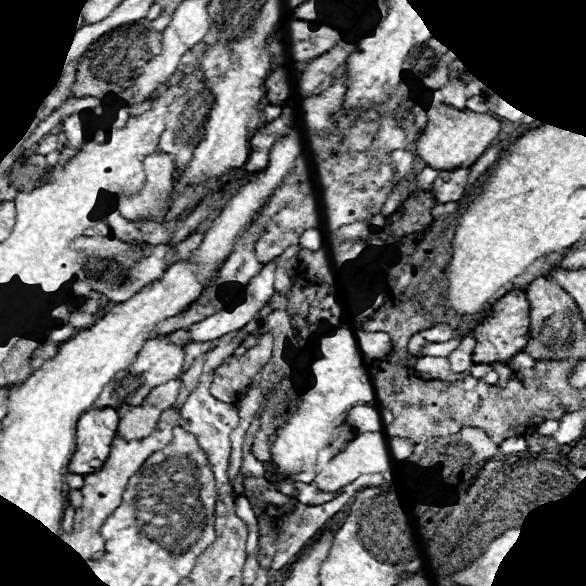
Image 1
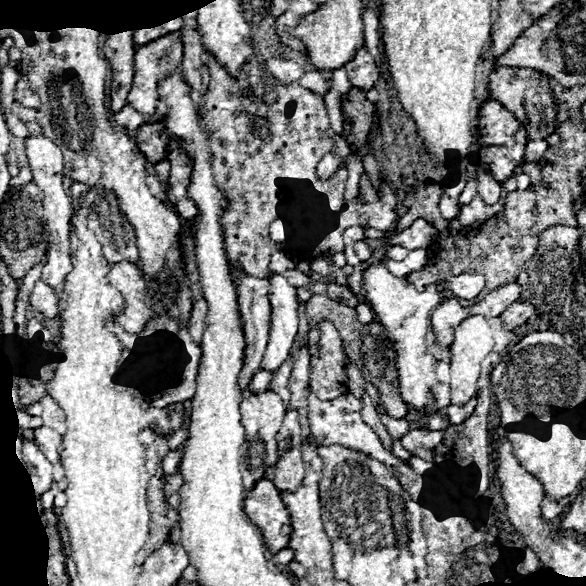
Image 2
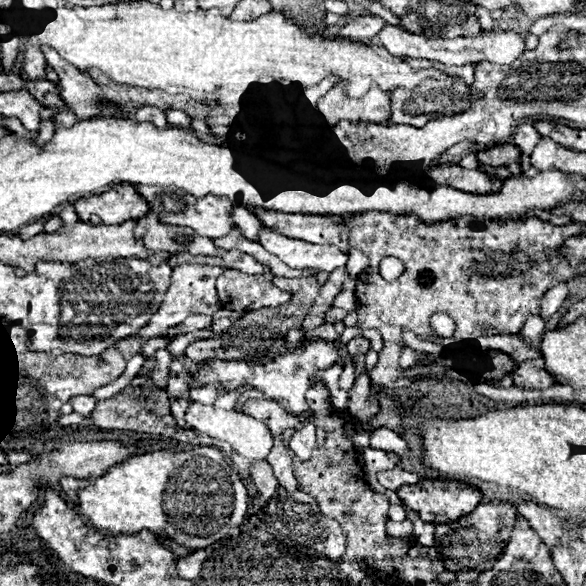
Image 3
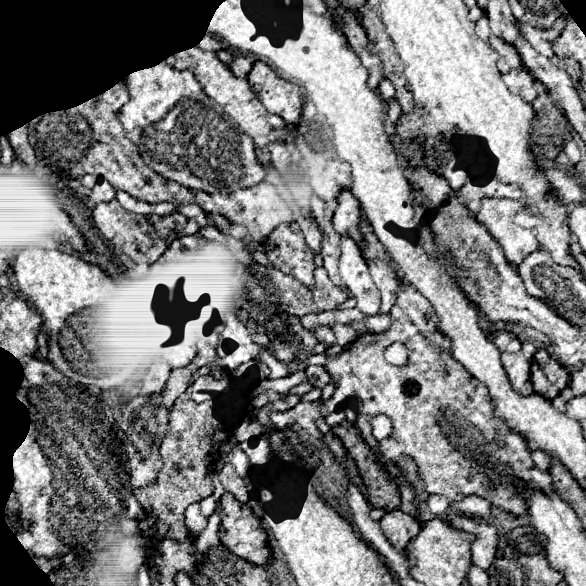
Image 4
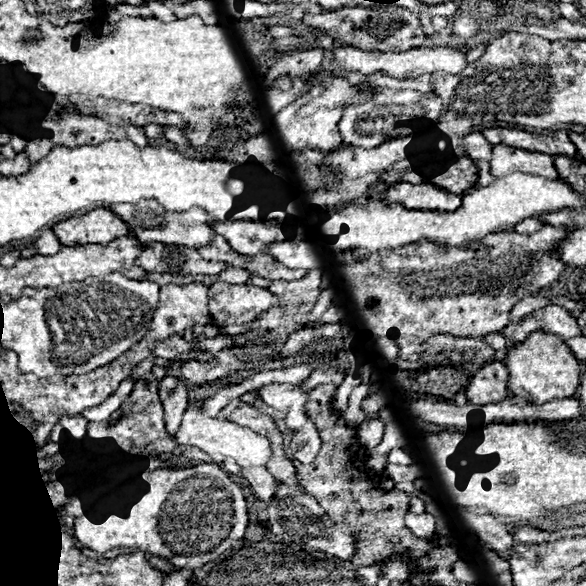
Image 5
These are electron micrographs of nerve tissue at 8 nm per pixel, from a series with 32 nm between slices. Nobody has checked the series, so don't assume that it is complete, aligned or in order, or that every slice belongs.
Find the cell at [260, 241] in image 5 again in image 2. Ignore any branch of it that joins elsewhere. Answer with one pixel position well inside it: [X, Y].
[262, 380]

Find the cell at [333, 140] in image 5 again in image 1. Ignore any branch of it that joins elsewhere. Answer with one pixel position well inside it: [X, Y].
[151, 205]

